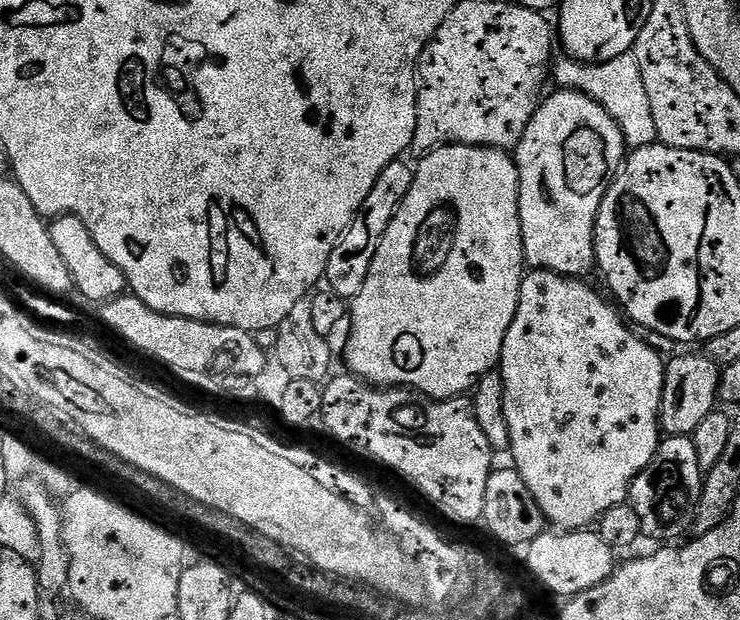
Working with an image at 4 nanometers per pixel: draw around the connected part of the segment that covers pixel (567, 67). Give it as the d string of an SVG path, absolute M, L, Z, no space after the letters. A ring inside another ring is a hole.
M627 52L601 64L583 64L580 60L563 59L557 59L554 64L554 80L560 83L557 85L561 89L581 92L601 104L606 114L610 114L610 118L614 118L614 122L622 130L624 143L629 149L657 143L654 110L650 110L646 82L642 82L642 66L638 66L635 54Z

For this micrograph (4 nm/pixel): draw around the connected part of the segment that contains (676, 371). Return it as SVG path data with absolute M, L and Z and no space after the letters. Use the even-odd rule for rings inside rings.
M688 350L685 356L676 356L667 361L664 370L664 393L662 394L662 406L660 407L660 426L665 437L669 436L691 436L698 422L706 418L717 407L720 395L721 365L717 364L711 356L701 354L696 350Z

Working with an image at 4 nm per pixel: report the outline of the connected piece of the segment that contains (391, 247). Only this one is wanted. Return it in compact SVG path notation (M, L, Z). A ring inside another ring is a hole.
M443 144L440 148L433 148L421 160L424 161L420 165L417 163L412 173L410 194L406 194L390 226L386 226L382 242L378 242L378 254L374 254L374 262L370 262L370 274L366 274L366 283L350 301L352 329L348 332L344 360L348 363L347 371L351 375L359 376L370 384L410 388L430 400L453 400L456 396L471 393L480 379L499 365L510 322L514 322L516 317L520 287L526 275L520 225L520 179L515 159L502 148L483 148L473 144Z

